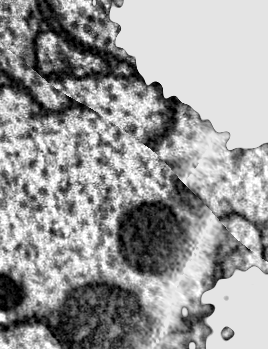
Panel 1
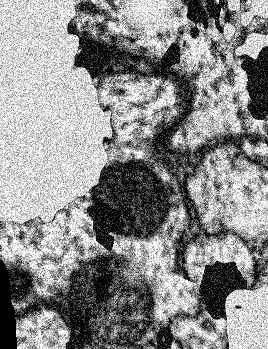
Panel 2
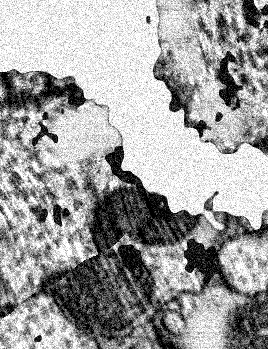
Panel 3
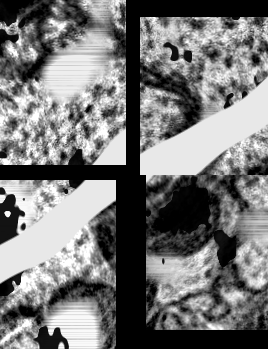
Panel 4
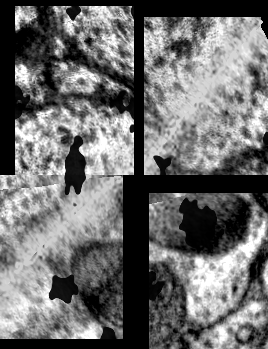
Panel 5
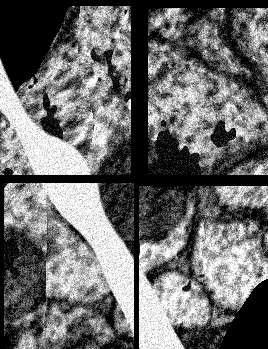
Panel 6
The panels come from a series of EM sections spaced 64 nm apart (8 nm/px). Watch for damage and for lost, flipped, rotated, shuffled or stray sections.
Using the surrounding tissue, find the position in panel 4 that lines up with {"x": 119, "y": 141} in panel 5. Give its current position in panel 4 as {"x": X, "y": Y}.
{"x": 103, "y": 94}

